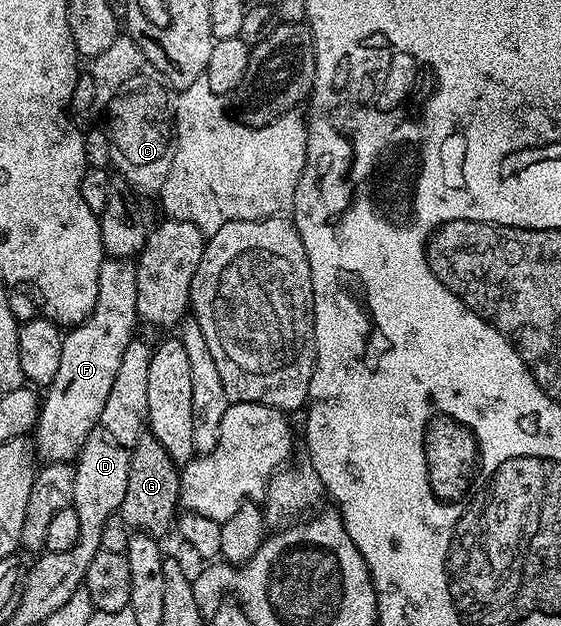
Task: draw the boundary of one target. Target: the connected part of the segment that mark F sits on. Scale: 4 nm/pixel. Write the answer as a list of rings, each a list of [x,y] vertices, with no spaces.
[[[116,257],[104,260],[99,272],[97,303],[91,314],[64,336],[57,375],[53,375],[41,397],[39,421],[33,430],[33,448],[44,462],[71,463],[78,458],[85,439],[89,439],[89,431],[93,431],[97,419],[101,419],[113,379],[117,379],[117,367],[121,367],[121,355],[125,355],[125,347],[129,347],[136,336],[138,321],[134,264]]]

